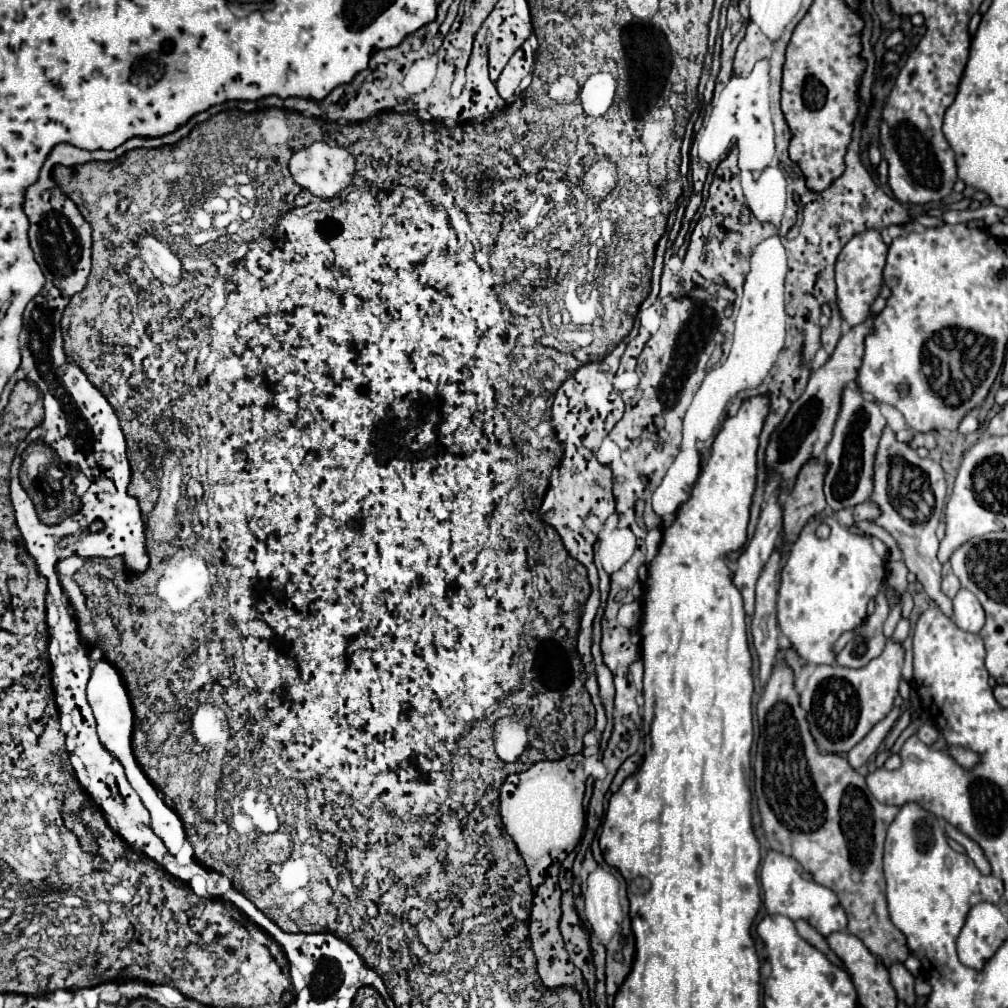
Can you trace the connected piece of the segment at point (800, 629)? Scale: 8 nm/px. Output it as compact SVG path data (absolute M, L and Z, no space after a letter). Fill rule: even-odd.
M832 516L824 520L810 520L802 528L798 540L790 544L786 562L780 570L780 588L778 588L778 626L780 626L780 632L790 640L792 648L800 658L804 658L808 664L814 664L814 666L834 664L836 660L834 642L846 630L852 630L866 620L868 602L874 600L878 590L884 586L886 564L888 564L888 548L882 540L872 536L852 534L846 526L842 526ZM820 522L826 522L832 530L830 536L824 540L814 534Z

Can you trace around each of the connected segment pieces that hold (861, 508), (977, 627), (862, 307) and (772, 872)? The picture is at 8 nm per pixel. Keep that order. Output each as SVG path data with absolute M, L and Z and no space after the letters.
M870 500L854 506L854 518L856 520L876 520L878 514L880 514L878 506L874 506L874 502L870 502Z
M962 588L954 598L954 624L966 632L978 634L984 626L984 610L978 602L978 598Z
M864 230L862 234L856 234L840 252L836 260L836 294L838 294L838 308L842 318L850 326L862 324L866 318L870 318L870 308L874 300L880 294L882 288L882 274L886 266L886 254L888 246L884 244L878 230Z
M770 850L760 872L760 882L764 888L764 906L768 914L784 914L792 920L804 918L810 926L814 926L822 936L828 936L832 932L844 932L846 930L846 912L840 906L836 894L830 888L824 888L820 884L808 882L802 878L804 870L794 858Z

